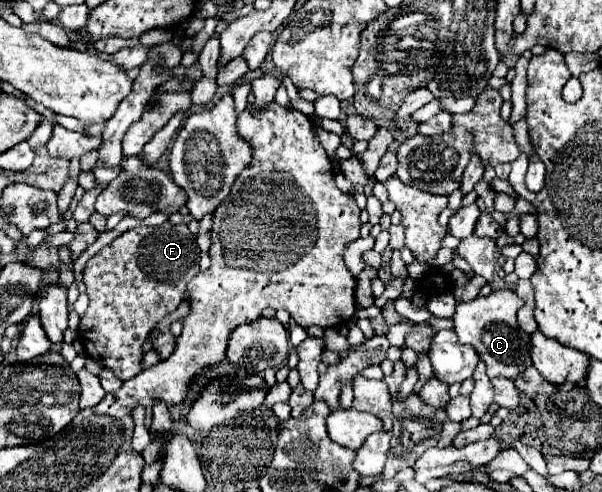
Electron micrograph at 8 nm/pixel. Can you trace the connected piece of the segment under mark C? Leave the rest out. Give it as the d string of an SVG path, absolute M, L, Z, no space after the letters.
M513 289L493 291L489 297L477 297L469 303L459 303L453 315L455 333L461 343L473 345L481 361L487 365L489 379L505 377L515 379L527 367L531 367L529 357L529 333L525 333L517 323L517 311L523 307L523 299Z

